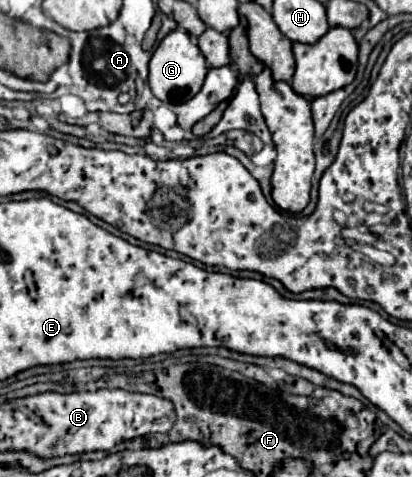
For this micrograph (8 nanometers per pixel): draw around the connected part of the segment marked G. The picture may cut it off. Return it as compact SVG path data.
M177 27L159 43L159 47L155 49L155 53L149 61L149 85L157 99L161 99L165 103L185 103L193 95L197 95L197 91L201 89L201 85L205 81L207 71L209 71L209 67L205 63L205 57L199 51L195 39L185 29Z

